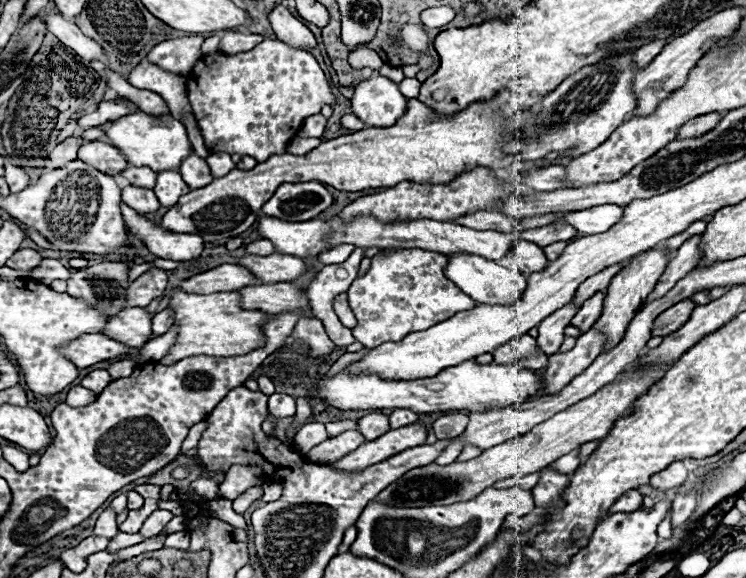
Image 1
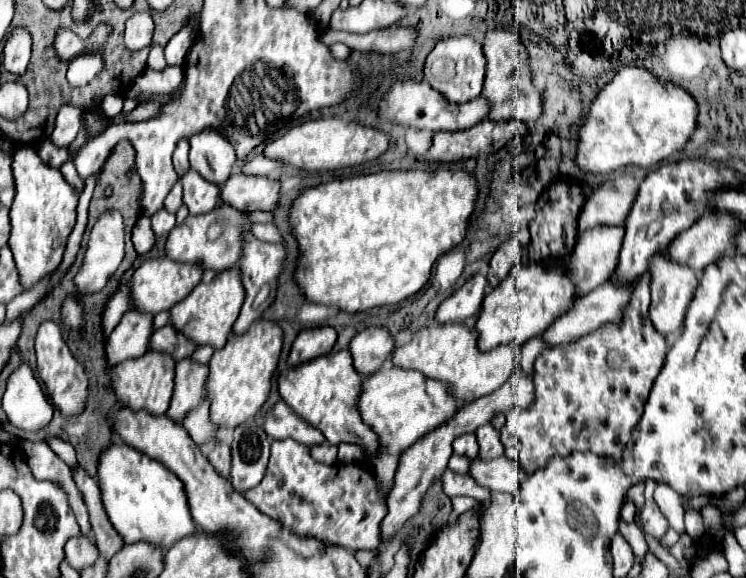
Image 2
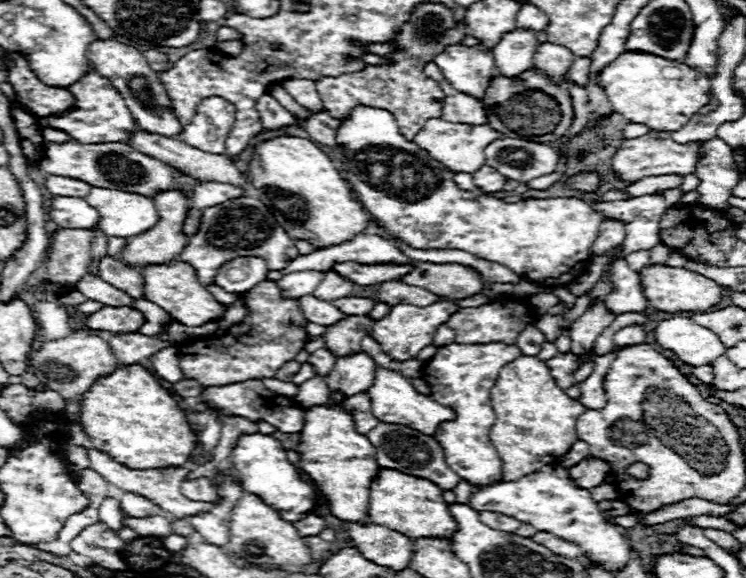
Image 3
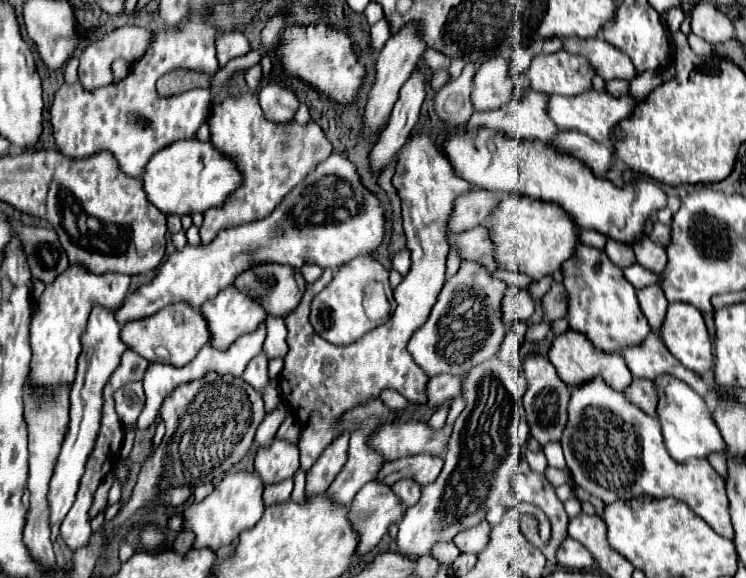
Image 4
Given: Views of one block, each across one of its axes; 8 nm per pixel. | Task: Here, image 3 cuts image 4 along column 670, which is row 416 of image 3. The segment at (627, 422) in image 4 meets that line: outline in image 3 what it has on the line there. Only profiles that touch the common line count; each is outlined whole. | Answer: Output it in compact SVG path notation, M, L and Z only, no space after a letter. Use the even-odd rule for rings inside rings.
M490 342L490 344L448 344L438 348L438 354L426 362L424 370L422 370L422 378L426 380L426 384L430 386L432 400L438 400L438 404L446 404L448 408L454 408L456 412L456 420L454 422L444 422L438 428L438 442L442 444L444 452L446 452L446 462L450 464L450 468L454 468L454 472L458 472L458 476L462 476L464 480L472 482L472 484L496 484L502 480L496 480L496 476L502 476L502 460L496 452L496 448L490 442L490 430L496 422L496 414L492 410L490 404L490 388L494 386L500 368L506 366L508 362L512 362L514 358L522 356L520 348L516 344L504 344L504 342Z

